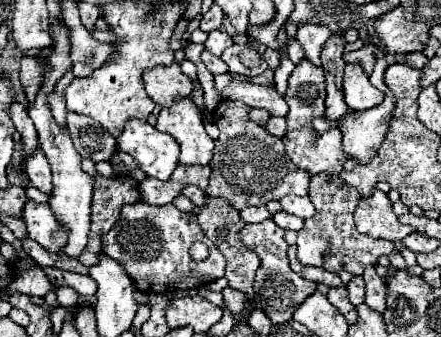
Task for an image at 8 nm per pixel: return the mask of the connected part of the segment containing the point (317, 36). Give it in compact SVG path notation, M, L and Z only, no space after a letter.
M305 23L305 25L301 25L301 27L297 29L297 37L295 37L295 39L303 45L305 57L307 57L313 65L321 67L319 55L321 55L321 49L323 49L325 41L327 41L331 35L333 35L333 31L331 31L329 27L325 27L325 25L309 25L309 23Z

